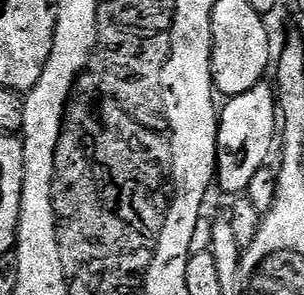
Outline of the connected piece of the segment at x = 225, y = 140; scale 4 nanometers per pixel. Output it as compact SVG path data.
M260 82L245 94L230 97L218 113L219 129L215 139L217 188L230 194L246 193L253 174L268 163L267 155L277 144L277 92L270 83Z

